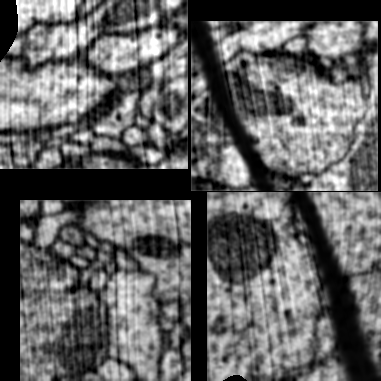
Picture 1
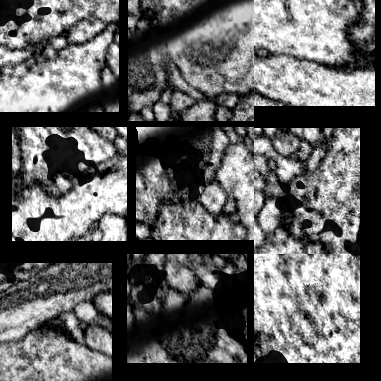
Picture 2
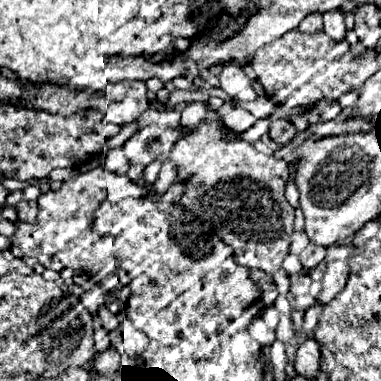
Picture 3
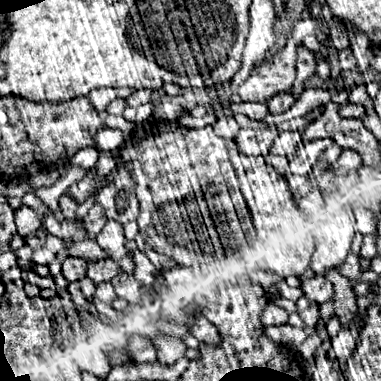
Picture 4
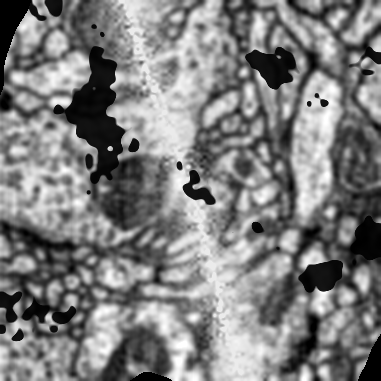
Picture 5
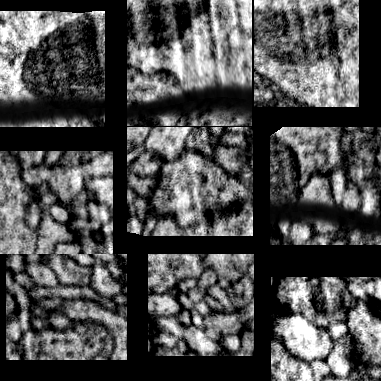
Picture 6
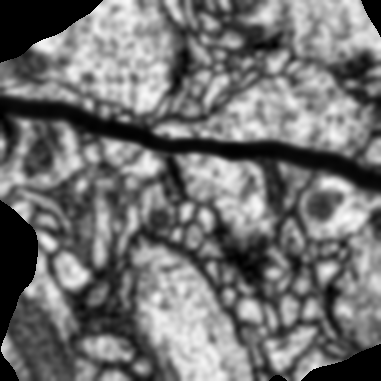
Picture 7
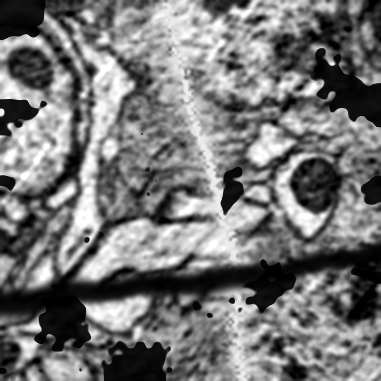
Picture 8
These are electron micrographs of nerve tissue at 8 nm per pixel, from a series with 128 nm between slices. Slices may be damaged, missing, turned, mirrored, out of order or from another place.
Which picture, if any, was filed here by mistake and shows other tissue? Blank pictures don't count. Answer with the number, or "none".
8

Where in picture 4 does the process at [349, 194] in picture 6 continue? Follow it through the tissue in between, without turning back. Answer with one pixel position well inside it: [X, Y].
[306, 66]

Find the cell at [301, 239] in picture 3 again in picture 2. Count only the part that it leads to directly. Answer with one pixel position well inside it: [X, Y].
[163, 112]

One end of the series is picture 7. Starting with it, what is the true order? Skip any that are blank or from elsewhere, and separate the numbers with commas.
7, 1, 5, 2, 3, 4, 6

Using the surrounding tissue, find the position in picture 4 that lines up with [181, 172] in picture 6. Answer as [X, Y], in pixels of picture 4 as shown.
[344, 306]

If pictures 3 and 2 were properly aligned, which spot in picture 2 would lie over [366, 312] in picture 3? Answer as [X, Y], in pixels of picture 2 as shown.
[346, 179]

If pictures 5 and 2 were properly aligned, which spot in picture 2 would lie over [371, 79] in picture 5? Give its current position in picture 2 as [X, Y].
[286, 43]

